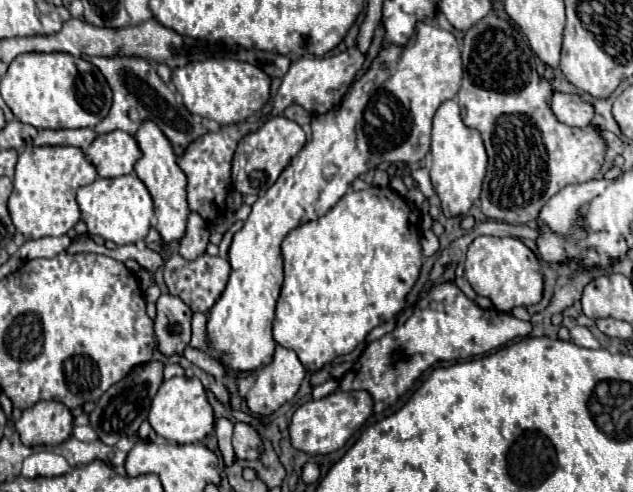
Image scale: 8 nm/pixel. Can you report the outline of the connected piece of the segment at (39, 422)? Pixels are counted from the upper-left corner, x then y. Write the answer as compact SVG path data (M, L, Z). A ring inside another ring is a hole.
M40 400L22 412L16 430L24 446L54 446L72 434L72 414L60 402Z

